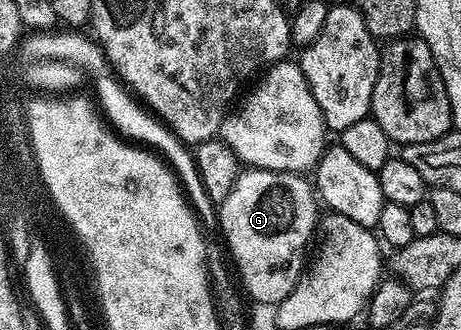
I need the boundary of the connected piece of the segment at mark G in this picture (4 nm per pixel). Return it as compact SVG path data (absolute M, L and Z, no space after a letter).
M242 169L239 180L235 180L235 188L231 188L231 196L219 203L219 218L224 223L226 239L229 240L230 253L236 269L240 273L241 283L255 302L276 306L282 302L295 288L301 279L303 267L307 262L305 249L315 238L319 226L319 198L315 186L308 177L301 174L288 174L282 170Z

